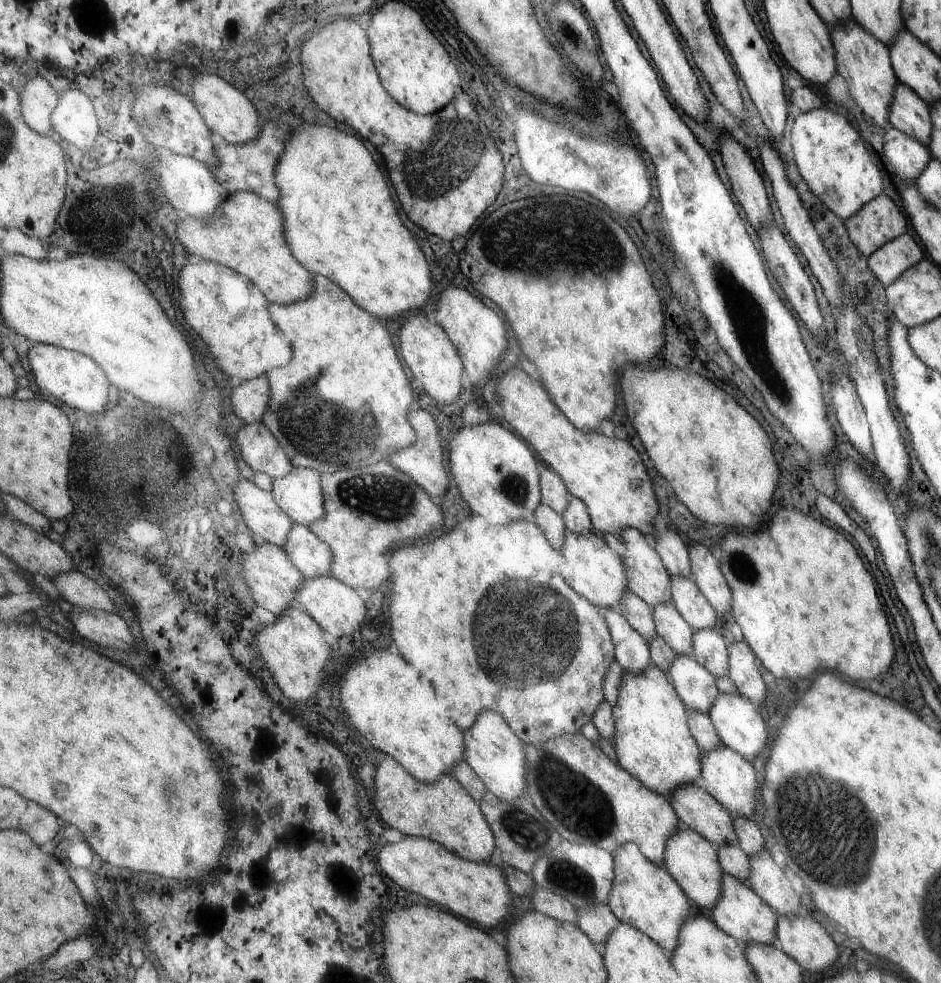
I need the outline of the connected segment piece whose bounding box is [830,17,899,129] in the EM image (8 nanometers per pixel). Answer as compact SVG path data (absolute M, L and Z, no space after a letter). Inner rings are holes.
M853 17L830 28L836 72L847 83L847 94L873 126L889 127L888 113L899 80L890 63L889 48L868 33Z

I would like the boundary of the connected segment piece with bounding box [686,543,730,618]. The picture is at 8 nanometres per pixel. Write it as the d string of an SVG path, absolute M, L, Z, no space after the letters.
M693 543L686 549L690 566L689 577L717 614L728 618L730 590L718 567L718 560L699 543Z

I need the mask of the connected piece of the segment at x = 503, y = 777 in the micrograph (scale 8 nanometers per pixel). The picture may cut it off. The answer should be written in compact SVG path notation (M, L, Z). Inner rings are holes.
M491 710L479 712L475 724L467 728L463 736L463 756L487 791L492 792L499 800L512 801L518 796L525 796L526 790L526 754L522 741L503 722L503 718Z

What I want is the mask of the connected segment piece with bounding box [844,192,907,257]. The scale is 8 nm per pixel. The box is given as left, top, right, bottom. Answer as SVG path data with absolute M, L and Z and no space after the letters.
M883 192L844 220L851 242L867 257L888 240L905 233L905 218Z

